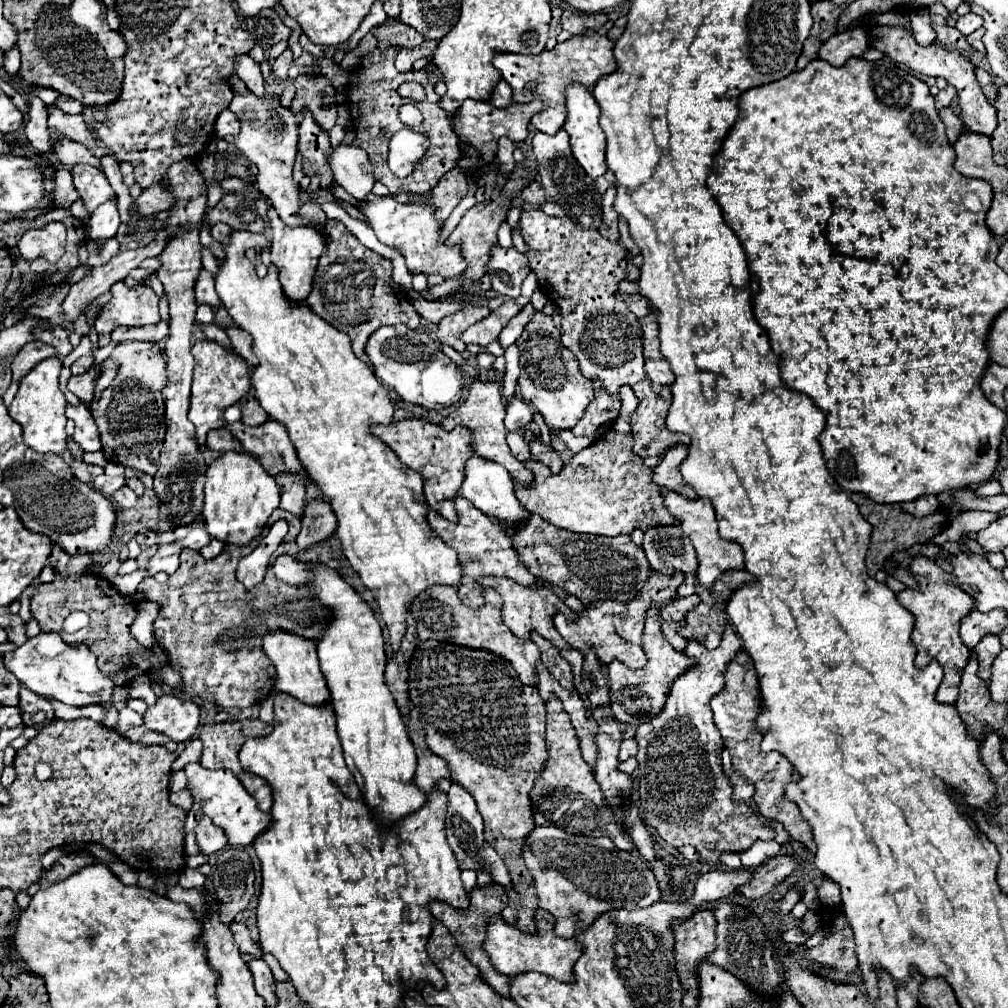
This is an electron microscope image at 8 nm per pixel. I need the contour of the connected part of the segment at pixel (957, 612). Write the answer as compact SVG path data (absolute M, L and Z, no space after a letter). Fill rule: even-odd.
M916 555L910 565L908 565L910 573L914 575L918 587L928 587L928 589L904 589L900 593L896 593L896 599L914 615L916 623L914 623L914 631L912 631L912 643L918 649L916 655L916 665L924 667L924 663L928 663L930 659L936 659L942 669L944 669L944 679L936 691L936 701L940 703L954 703L956 695L958 695L958 685L960 685L960 675L962 669L966 667L970 649L962 643L958 627L960 627L960 619L972 611L974 607L974 599L964 593L958 585L954 585L950 579L952 575L942 571L932 559L924 557L924 555Z

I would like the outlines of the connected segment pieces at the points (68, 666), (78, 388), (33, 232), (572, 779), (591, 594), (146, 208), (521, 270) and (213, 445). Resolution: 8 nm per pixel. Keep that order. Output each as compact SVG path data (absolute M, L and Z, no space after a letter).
M40 631L36 637L26 639L24 645L4 655L4 665L16 679L30 691L42 697L54 697L66 705L92 705L110 701L114 683L96 667L96 655L88 645L68 645L60 633Z
M92 367L92 369L88 369L84 375L72 375L70 377L70 381L68 381L68 389L78 397L78 399L82 399L84 403L90 403L90 399L92 399L92 389L94 389L94 385L90 383L92 379L96 379L96 375L98 375L98 369L96 367Z
M48 223L42 229L30 229L20 239L20 255L28 261L38 257L56 263L64 255L66 245L66 227L62 223Z
M546 703L546 707L548 707L546 719L548 761L534 779L534 787L530 791L534 825L554 825L574 835L610 837L616 843L616 847L630 849L630 835L616 825L612 809L608 807L608 803L604 805L604 795L600 795L600 789L592 779L592 769L582 759L578 737L570 723L568 713L558 703Z
M530 515L520 523L520 527L506 527L506 533L514 543L520 563L524 563L532 575L536 575L540 581L564 587L566 593L576 595L582 603L584 599L616 599L628 603L636 599L650 575L644 549L634 545L630 535L602 537L568 533L552 527L538 515Z
M160 183L150 185L148 189L144 189L140 193L140 197L134 201L136 213L144 215L144 217L150 217L150 215L156 215L160 211L166 211L166 209L172 207L172 203L174 203L172 195L168 191L164 193L164 187L160 187Z
M492 245L486 271L492 279L494 291L508 297L518 297L520 285L528 275L530 267L528 267L528 259L522 253L518 253L514 247L504 249L500 245Z
M212 429L206 437L206 445L218 453L226 453L226 451L244 451L230 435L228 429Z

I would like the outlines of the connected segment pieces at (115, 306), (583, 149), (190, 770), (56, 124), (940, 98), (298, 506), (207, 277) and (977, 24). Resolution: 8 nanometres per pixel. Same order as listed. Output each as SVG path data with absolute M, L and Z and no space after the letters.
M118 281L110 289L112 299L100 311L94 329L98 335L108 335L118 325L148 325L158 323L158 297L148 287L138 283L138 287L126 287L124 281Z
M570 83L566 87L566 123L564 129L570 135L570 147L572 147L572 155L576 157L576 161L584 167L584 171L596 179L598 175L602 175L608 167L604 161L604 151L606 151L606 135L598 125L598 117L600 117L600 109L598 103L594 101L592 93L582 85L582 83Z
M188 763L184 767L184 773L188 777L188 791L194 803L198 803L202 807L202 813L208 815L212 819L214 825L222 827L228 843L232 847L244 847L250 845L254 841L254 837L264 831L270 823L270 815L262 813L256 807L256 799L252 799L248 795L248 791L242 787L242 783L234 777L232 771L228 769L204 769L200 763Z
M56 105L46 107L48 109L48 127L62 133L64 137L78 141L86 147L94 147L96 145L96 137L92 135L92 131L86 127L84 117L78 115L68 115L64 111L60 111Z
M950 85L946 89L942 89L942 91L938 91L938 95L936 95L936 109L948 107L954 97L956 97L956 89L950 87Z
M278 473L276 483L278 483L280 493L282 493L280 509L290 511L294 515L300 515L300 511L304 509L304 497L306 497L304 475L300 475L300 473L282 473L280 475Z
M206 269L200 271L194 291L196 291L196 303L204 303L204 305L210 305L210 307L222 305L216 291L214 291L214 275L208 273Z
M968 13L968 15L960 17L958 23L956 23L956 29L958 29L962 35L970 35L972 31L976 31L976 29L980 29L980 27L982 27L982 17L976 15L976 13Z

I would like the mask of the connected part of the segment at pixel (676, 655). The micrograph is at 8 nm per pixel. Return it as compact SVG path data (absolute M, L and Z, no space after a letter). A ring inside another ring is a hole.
M650 607L648 619L644 623L642 647L646 653L646 665L640 669L632 669L618 659L608 663L612 715L618 721L634 723L634 725L638 725L648 715L660 713L660 707L664 707L664 695L668 695L668 683L672 683L672 677L680 675L680 671L684 671L684 667L692 665L692 661L684 653L672 649L670 643L664 639L662 631L660 631L660 611L654 607Z

